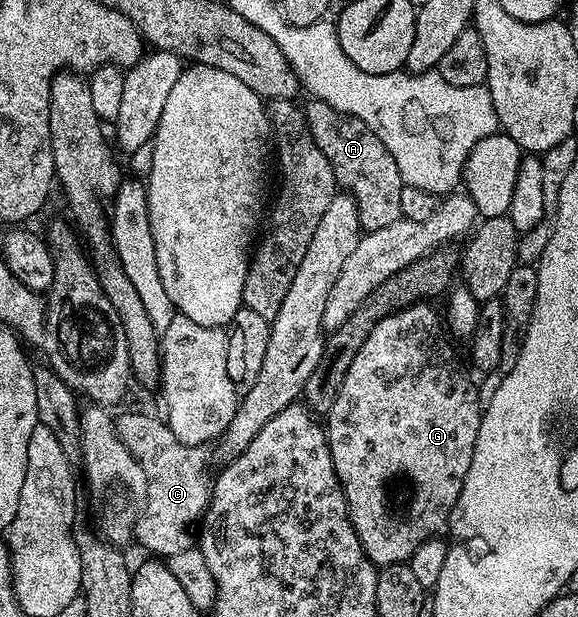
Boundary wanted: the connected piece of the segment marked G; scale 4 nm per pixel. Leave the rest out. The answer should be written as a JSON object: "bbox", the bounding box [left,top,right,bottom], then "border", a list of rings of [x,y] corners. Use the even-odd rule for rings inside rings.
{"bbox":[325,303,485,567],"border":[[[427,303],[405,306],[377,322],[369,331],[368,338],[365,339],[361,349],[350,354],[351,362],[348,363],[347,370],[343,373],[343,382],[340,383],[339,390],[331,401],[327,421],[325,417],[327,446],[331,452],[339,486],[343,489],[347,500],[347,513],[351,517],[351,526],[359,537],[363,556],[376,567],[407,563],[421,543],[425,543],[431,537],[439,537],[448,528],[451,512],[461,495],[463,480],[469,471],[469,463],[473,463],[473,447],[477,443],[477,431],[481,427],[483,418],[485,405],[479,400],[476,382],[474,380],[471,382],[467,378],[466,371],[459,366],[459,361],[455,358],[455,349],[447,342],[448,334],[441,324],[440,314],[438,317],[429,306],[431,305]]]}

